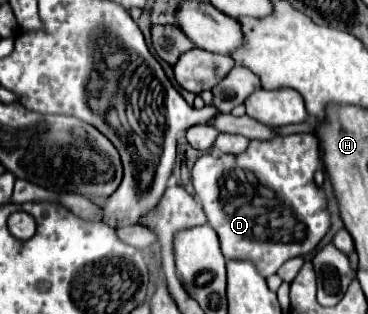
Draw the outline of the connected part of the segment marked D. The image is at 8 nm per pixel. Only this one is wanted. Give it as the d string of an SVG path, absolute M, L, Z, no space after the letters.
M296 133L274 137L268 141L250 141L242 155L212 155L204 153L192 169L194 193L202 203L208 225L218 233L220 247L226 259L252 261L262 277L274 275L280 265L292 257L310 253L330 229L326 197L314 183L314 171L320 167L320 151L312 133Z

